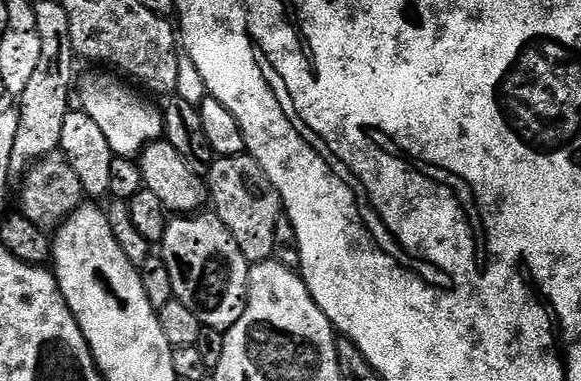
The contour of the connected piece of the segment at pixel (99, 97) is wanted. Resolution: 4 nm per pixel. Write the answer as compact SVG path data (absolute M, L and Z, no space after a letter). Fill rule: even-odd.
M113 72L97 73L101 74L85 74L82 78L80 75L80 109L84 110L87 116L91 116L91 120L95 120L95 124L99 124L103 136L107 136L107 144L111 144L113 155L119 158L136 159L152 142L158 141L164 135L164 113L158 107L156 110L148 102L150 99L144 93L134 89L124 77Z

